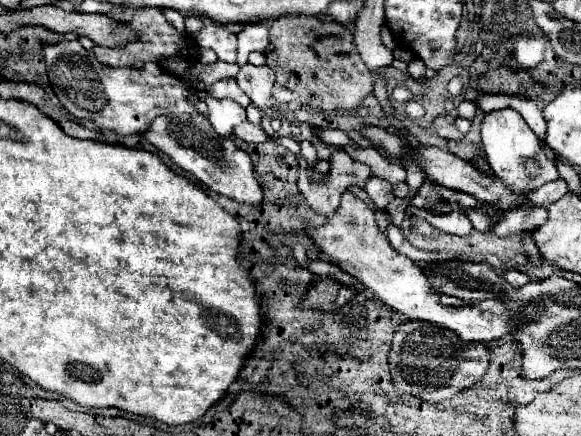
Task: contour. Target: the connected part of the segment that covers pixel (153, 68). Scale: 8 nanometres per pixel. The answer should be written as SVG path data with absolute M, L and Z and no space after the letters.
M79 40L43 46L43 54L51 88L61 106L71 116L93 122L99 130L115 130L119 136L131 136L143 132L159 114L197 114L195 106L187 100L191 90L157 62L145 62L145 68L141 70L131 66L111 68L101 64L91 50L85 50L79 44Z

